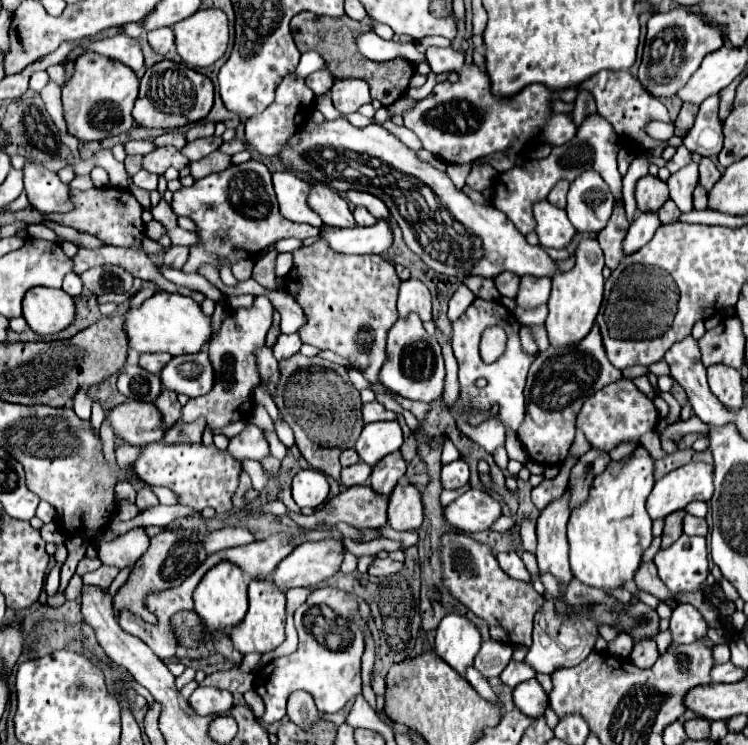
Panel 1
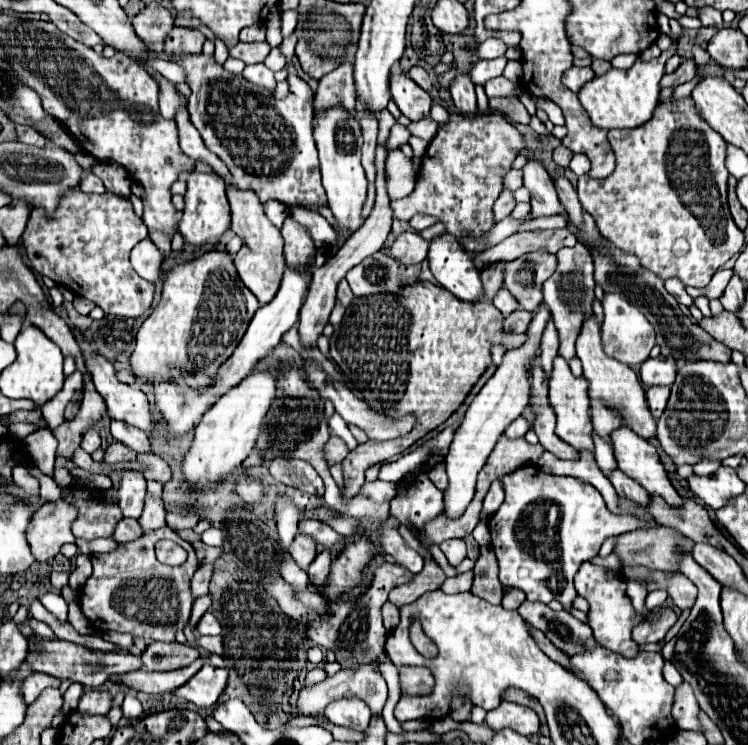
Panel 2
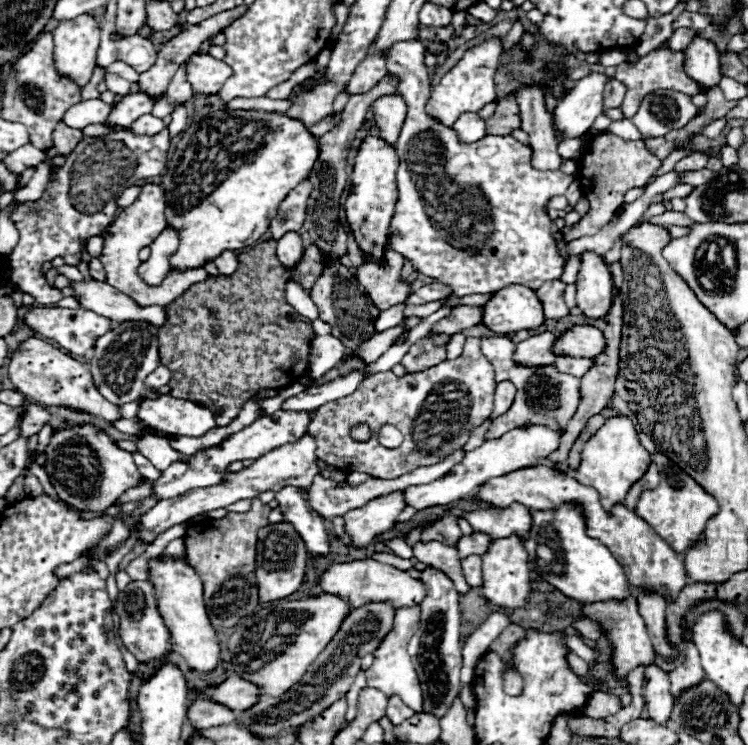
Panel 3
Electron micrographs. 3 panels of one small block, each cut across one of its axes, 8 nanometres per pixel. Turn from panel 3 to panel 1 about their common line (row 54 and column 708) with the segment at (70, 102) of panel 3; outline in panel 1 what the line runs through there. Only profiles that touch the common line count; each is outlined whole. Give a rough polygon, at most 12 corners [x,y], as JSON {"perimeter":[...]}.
{"perimeter":[[684,6],[656,12],[638,80],[672,98],[724,32]]}

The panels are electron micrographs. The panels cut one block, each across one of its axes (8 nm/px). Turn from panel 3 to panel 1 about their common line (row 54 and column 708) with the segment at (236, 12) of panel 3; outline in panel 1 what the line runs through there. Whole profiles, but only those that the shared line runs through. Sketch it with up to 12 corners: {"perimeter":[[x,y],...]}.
{"perimeter":[[710,158],[700,160],[700,182],[710,190],[720,170]]}

